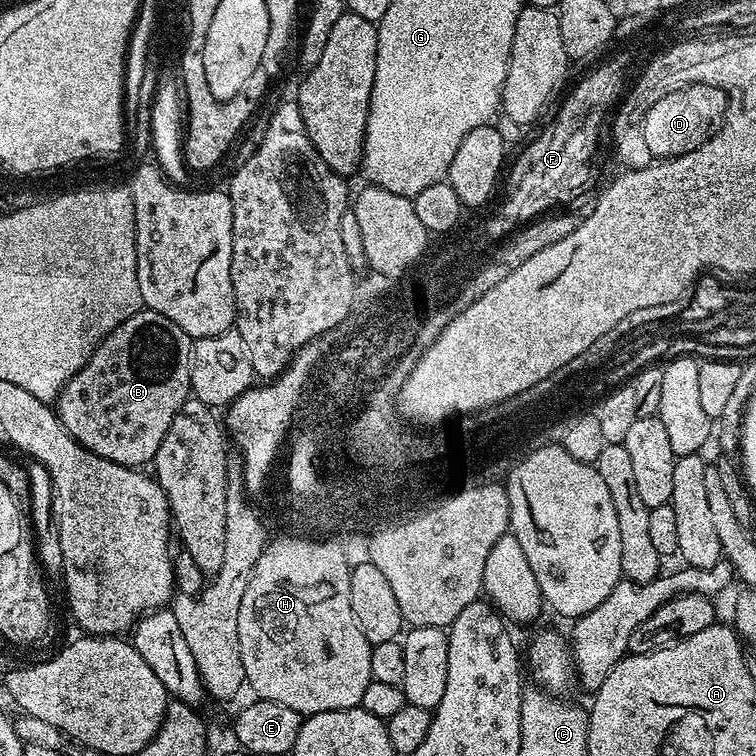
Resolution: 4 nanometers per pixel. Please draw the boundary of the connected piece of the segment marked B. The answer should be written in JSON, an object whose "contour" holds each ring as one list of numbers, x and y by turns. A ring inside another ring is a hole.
{"contour":[[144,308,136,312,130,318,126,318,126,322,119,324,118,327,97,346,92,357,88,359,88,364,82,366,82,370,78,370,78,374,74,374,68,379,67,386,63,388,54,401,56,416,62,422,62,426,66,431,69,432,78,443,82,446,86,446,86,450,90,450,110,462,124,464,127,468,139,469,141,466,151,465,158,454,158,446,162,446,162,438,166,438,166,430,170,430,170,422,174,422,174,414,178,414,180,407,190,398,192,391,190,370,192,369,193,343,193,337,188,336,186,330,182,330,182,326,174,326,174,322,170,322,170,318,162,318,162,314,158,314,149,308]]}

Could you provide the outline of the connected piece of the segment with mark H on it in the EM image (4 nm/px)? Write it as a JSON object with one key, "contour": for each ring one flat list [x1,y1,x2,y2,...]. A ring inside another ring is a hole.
{"contour":[[302,534,295,541,290,538,282,542,278,542,275,538,269,539,250,574,250,586,246,586,246,594,242,594,242,606,238,610,238,646,242,654,247,687,249,689,252,687,259,699,282,702,282,706,290,706,290,710,298,710,304,718,323,712,360,707,362,694,366,694,366,686,370,686,373,679,370,670,372,643,366,638,366,634,362,634,362,626,358,626,358,618,354,618,354,606,350,606,350,578,353,565,348,564,348,556,344,553,344,548,343,543,334,540,326,541,323,538,311,540,308,534]]}

